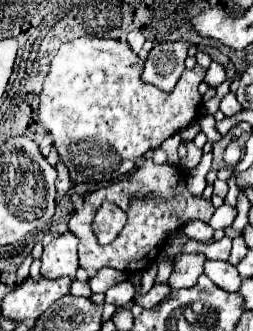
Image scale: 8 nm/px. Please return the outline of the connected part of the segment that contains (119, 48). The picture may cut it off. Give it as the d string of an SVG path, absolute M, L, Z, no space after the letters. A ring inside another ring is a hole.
M86 36L86 42L80 42L80 46L66 42L54 56L40 94L40 120L52 134L54 146L60 160L68 166L72 182L108 182L130 172L138 158L142 158L148 150L158 148L168 136L188 128L200 116L202 94L198 92L198 84L204 80L206 68L196 64L192 70L184 70L170 94L144 82L140 78L142 68L144 62L130 50L128 44L96 36Z

